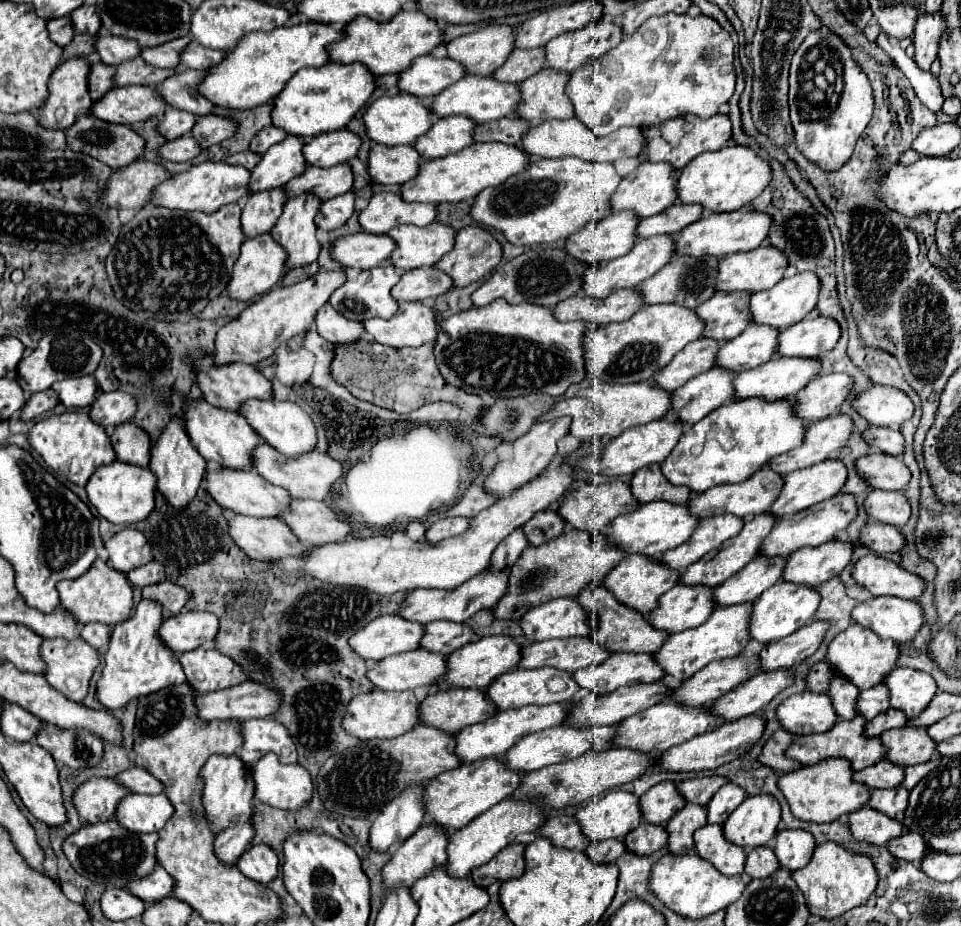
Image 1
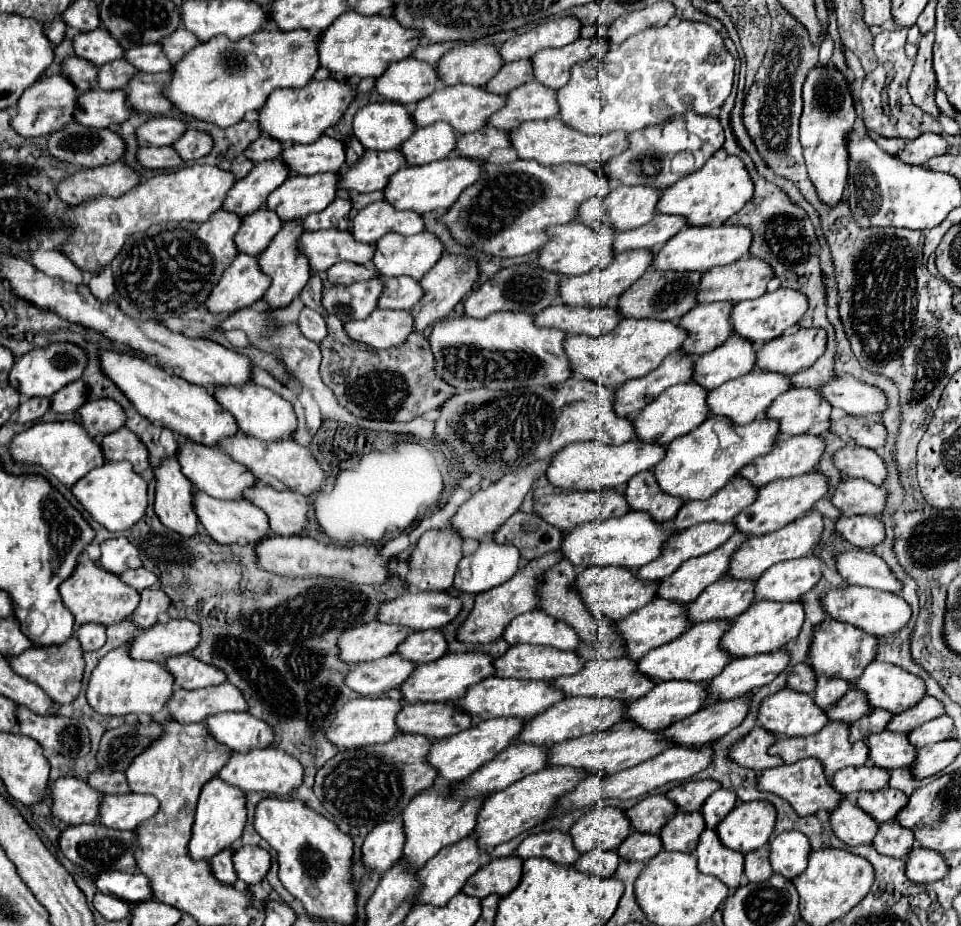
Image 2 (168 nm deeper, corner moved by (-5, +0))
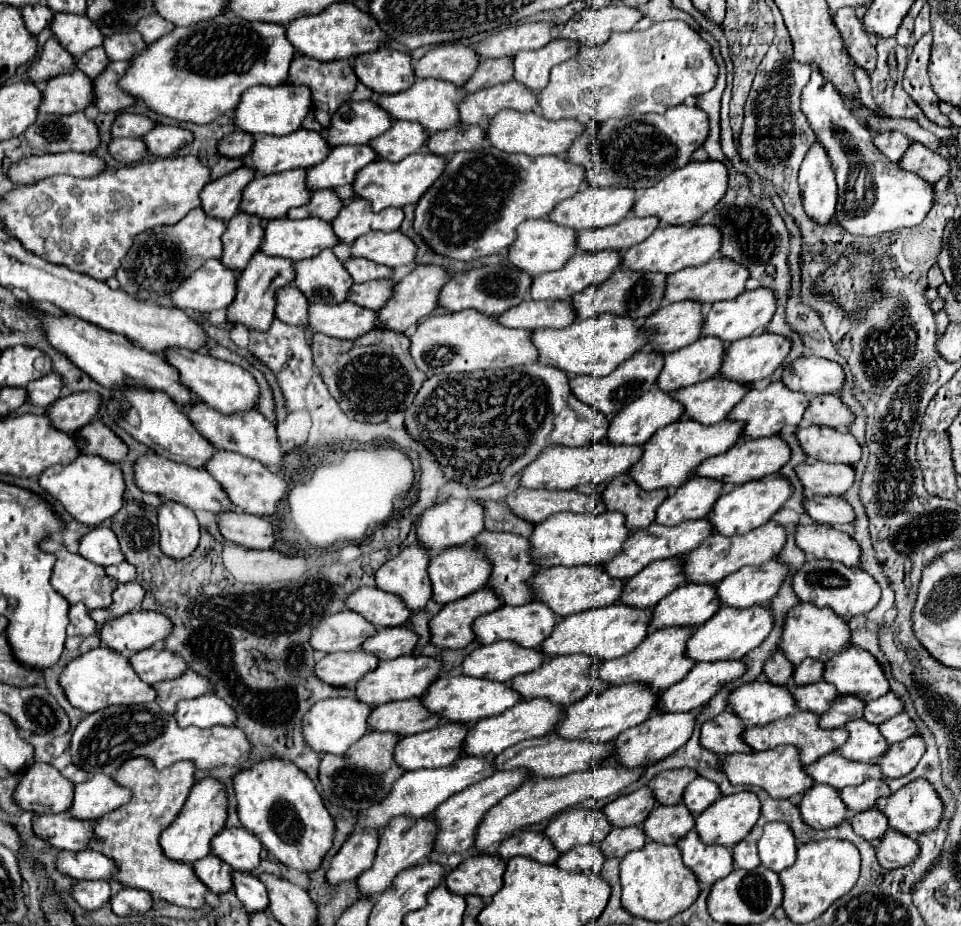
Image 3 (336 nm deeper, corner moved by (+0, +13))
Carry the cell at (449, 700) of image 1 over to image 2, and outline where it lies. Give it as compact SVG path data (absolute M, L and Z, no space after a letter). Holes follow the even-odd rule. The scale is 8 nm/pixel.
M453 703L403 705L395 721L399 733L419 733L427 739L443 739L471 727L471 717L459 713Z

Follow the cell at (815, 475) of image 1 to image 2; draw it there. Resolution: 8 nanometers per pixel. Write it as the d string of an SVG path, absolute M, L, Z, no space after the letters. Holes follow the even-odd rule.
M805 473L805 475L799 475L799 477L791 477L791 479L771 481L769 485L765 485L757 491L757 497L755 497L753 505L745 507L733 519L733 525L739 533L745 533L749 537L761 537L765 533L773 533L773 531L785 527L787 523L799 519L825 493L827 493L827 479L821 473Z

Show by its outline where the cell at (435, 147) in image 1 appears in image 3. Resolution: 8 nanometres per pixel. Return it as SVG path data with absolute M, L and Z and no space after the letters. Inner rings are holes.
M396 120L388 132L374 138L370 144L372 148L376 148L380 158L390 162L400 162L402 158L416 154L420 146L426 144L426 140L428 140L428 130L422 124Z

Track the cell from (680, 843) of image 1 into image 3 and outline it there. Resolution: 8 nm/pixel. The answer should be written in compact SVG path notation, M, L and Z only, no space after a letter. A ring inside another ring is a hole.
M656 806L656 810L644 822L644 834L660 844L676 844L696 824L696 816L684 806Z

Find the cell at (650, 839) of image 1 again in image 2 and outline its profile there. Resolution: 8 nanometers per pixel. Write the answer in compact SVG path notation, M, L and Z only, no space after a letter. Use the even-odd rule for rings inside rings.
M633 831L617 849L617 855L623 861L649 861L661 851L661 839L653 833Z

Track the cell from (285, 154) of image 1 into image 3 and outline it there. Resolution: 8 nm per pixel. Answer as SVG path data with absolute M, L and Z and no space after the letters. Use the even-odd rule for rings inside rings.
M242 166L224 178L208 182L200 192L202 208L208 214L228 222L234 214L240 212L240 194L244 190L244 184L252 182L254 178L256 178L256 172L248 166Z

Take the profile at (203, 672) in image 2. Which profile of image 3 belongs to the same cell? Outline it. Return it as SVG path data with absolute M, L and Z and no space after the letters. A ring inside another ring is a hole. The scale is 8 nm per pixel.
M146 648L144 652L134 654L130 658L130 662L132 662L136 674L148 684L174 680L188 670L188 664L184 662L184 658L170 650Z

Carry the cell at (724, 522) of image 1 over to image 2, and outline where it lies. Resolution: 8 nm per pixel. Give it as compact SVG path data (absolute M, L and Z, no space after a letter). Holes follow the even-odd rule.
M701 523L685 531L677 531L673 537L669 537L669 545L665 545L661 551L661 557L649 565L643 565L637 571L637 577L643 581L659 581L671 575L685 561L715 551L733 533L735 531L731 523Z

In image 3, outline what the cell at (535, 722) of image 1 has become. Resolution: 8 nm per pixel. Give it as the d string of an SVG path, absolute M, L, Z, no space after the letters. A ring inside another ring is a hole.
M444 722L434 730L404 736L394 750L394 758L404 770L450 766L464 752L466 734L466 724Z

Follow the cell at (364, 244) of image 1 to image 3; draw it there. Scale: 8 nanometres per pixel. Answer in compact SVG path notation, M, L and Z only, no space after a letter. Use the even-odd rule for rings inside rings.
M320 218L304 220L268 220L264 232L262 252L270 256L284 256L290 260L306 260L318 256L324 248L340 244L332 224Z

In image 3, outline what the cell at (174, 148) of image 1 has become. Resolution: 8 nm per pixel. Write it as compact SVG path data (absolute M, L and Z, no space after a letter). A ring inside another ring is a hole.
M114 138L108 144L108 150L112 158L116 158L122 164L140 162L148 154L148 148L142 138Z

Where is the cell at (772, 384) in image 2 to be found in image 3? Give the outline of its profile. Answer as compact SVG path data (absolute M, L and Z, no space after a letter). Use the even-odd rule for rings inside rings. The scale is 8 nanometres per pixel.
M714 376L700 384L680 388L674 392L674 398L684 404L684 414L688 418L694 418L702 424L716 424L728 418L732 408L746 396L750 388L750 384Z

